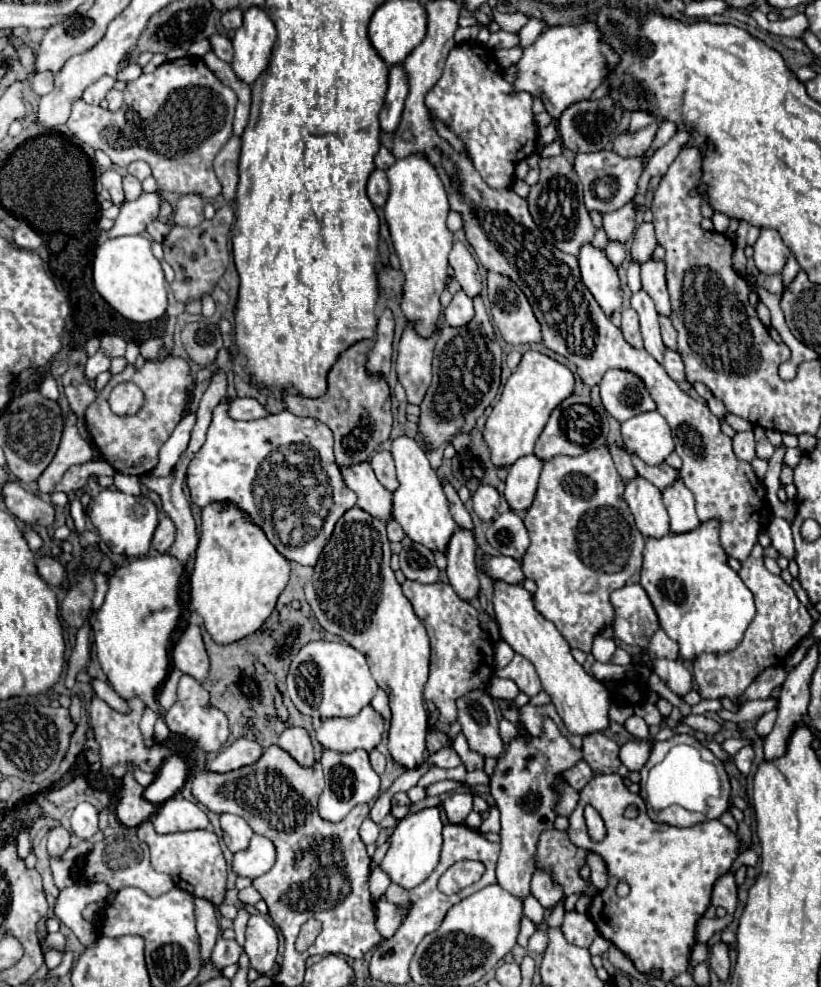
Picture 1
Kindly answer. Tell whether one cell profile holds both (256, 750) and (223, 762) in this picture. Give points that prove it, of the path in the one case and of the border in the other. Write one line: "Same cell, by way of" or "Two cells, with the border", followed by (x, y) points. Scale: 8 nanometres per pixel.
Same cell, by way of (239, 746)

